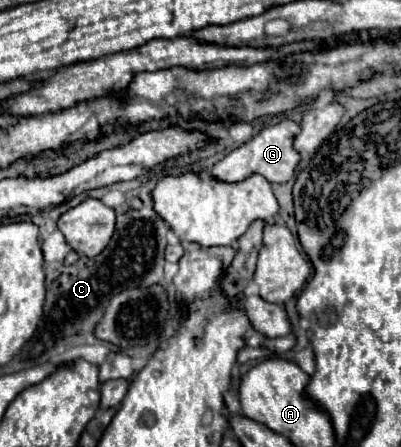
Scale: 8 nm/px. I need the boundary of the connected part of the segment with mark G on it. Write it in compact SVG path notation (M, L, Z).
M283 119L275 125L269 125L269 127L263 127L251 141L243 143L241 147L237 147L235 151L231 151L225 159L221 159L211 175L219 181L227 181L227 183L235 183L235 181L243 181L247 179L251 173L259 173L263 175L269 183L287 183L293 175L295 175L295 169L301 161L301 155L299 151L293 149L293 139L299 135L301 127L299 123L291 121L291 119Z

